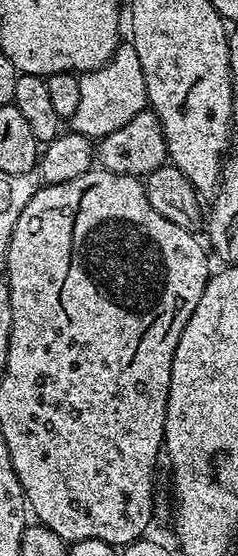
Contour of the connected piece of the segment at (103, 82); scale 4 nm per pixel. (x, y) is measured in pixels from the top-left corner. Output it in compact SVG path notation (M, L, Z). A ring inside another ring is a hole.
M123 42L114 51L114 56L95 71L78 75L80 81L80 101L76 113L68 120L73 134L85 135L91 141L99 141L116 129L127 125L141 111L147 110L144 73L140 69L140 57L136 57L134 44Z

